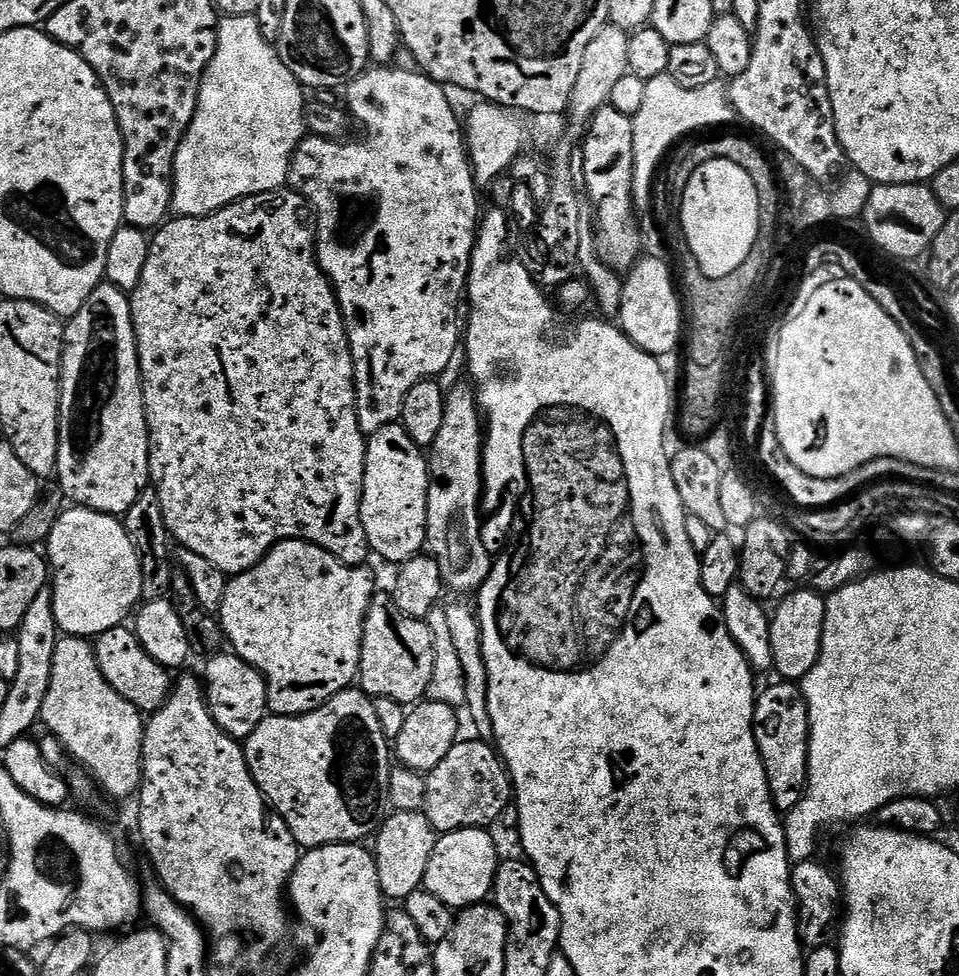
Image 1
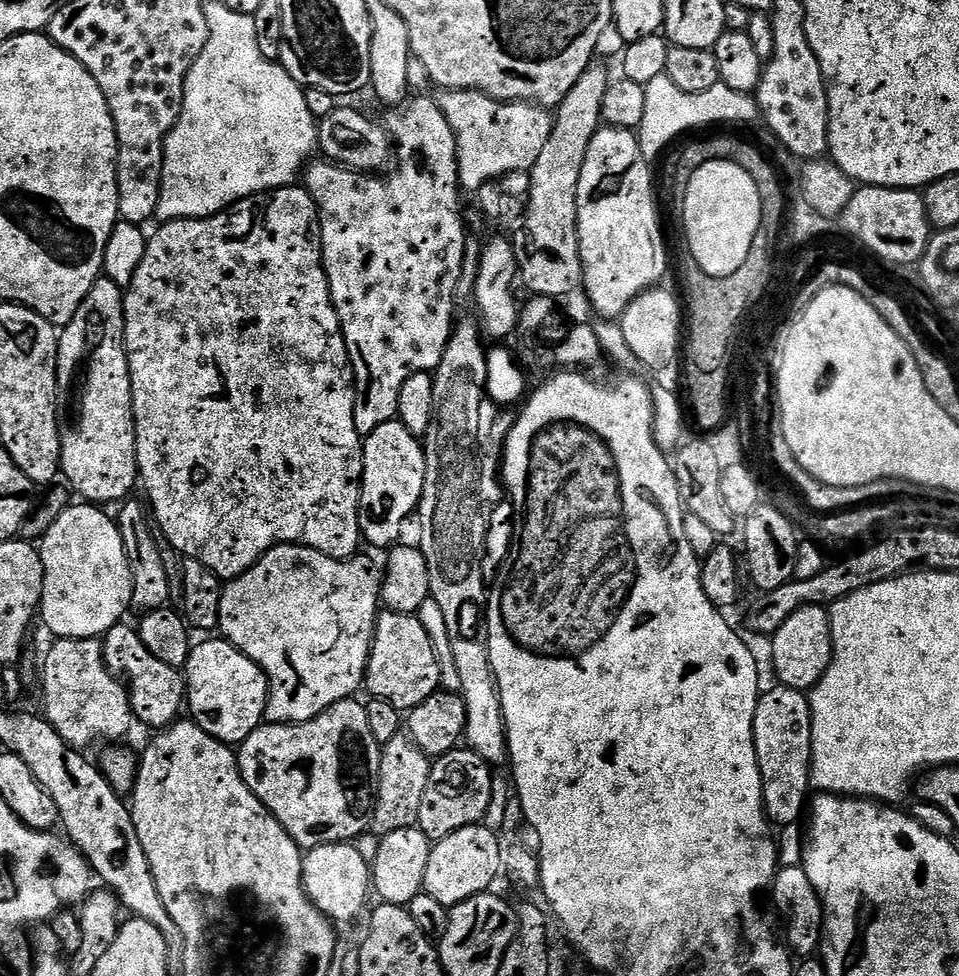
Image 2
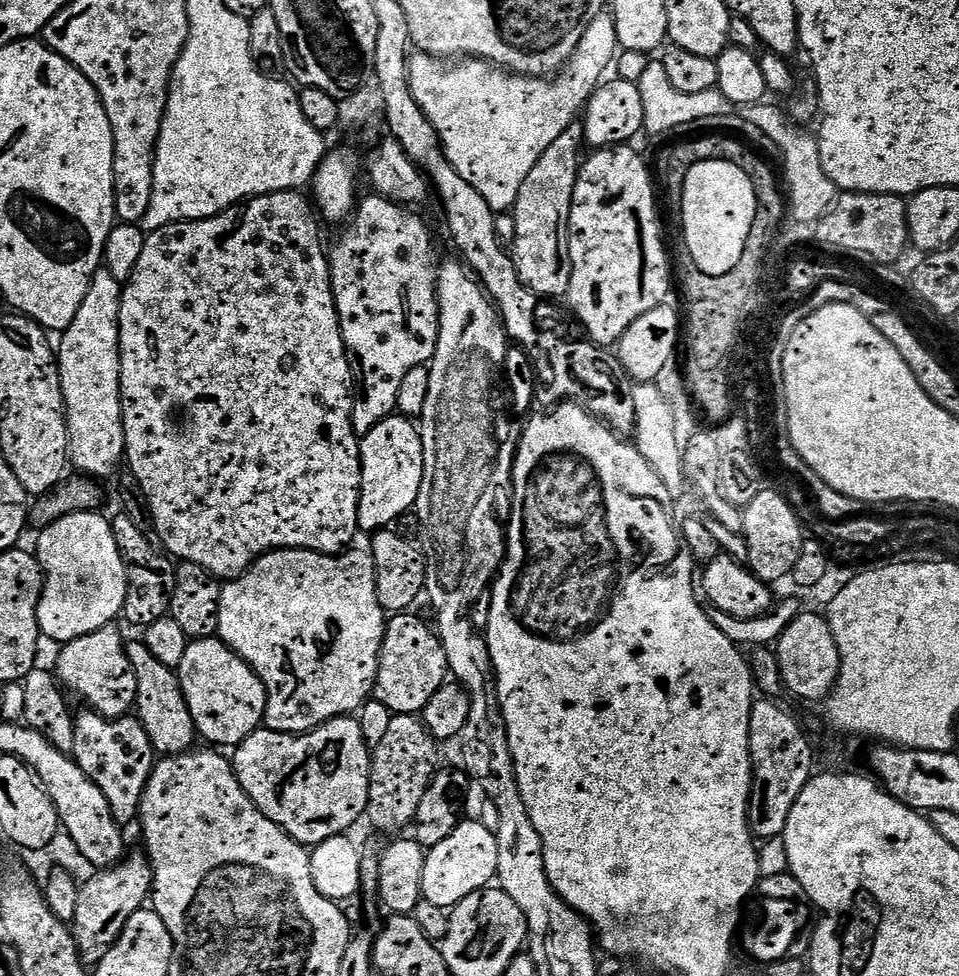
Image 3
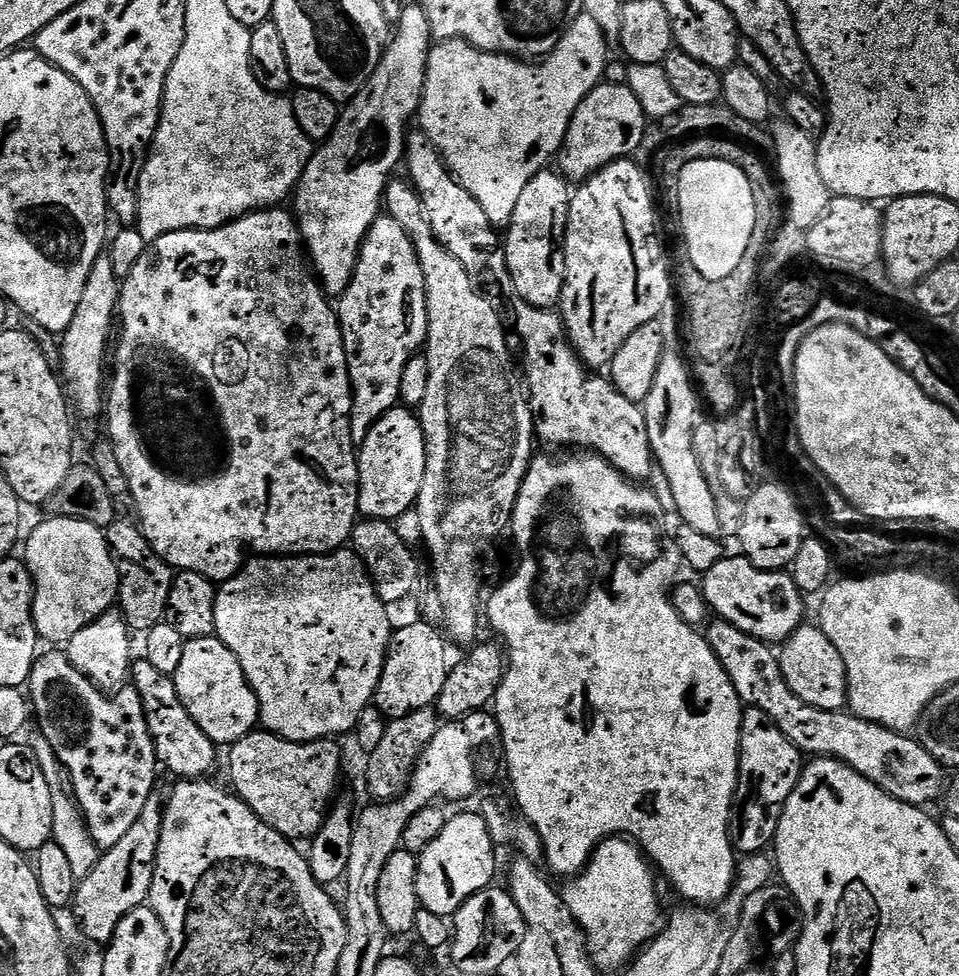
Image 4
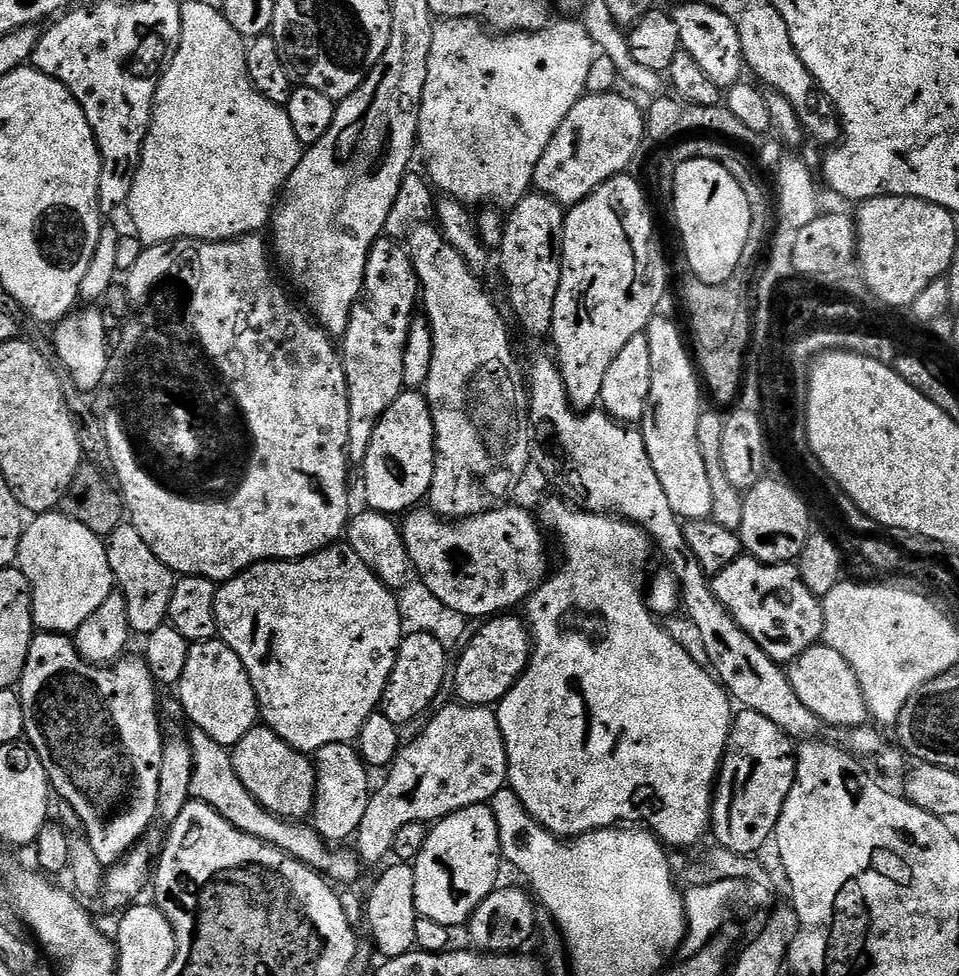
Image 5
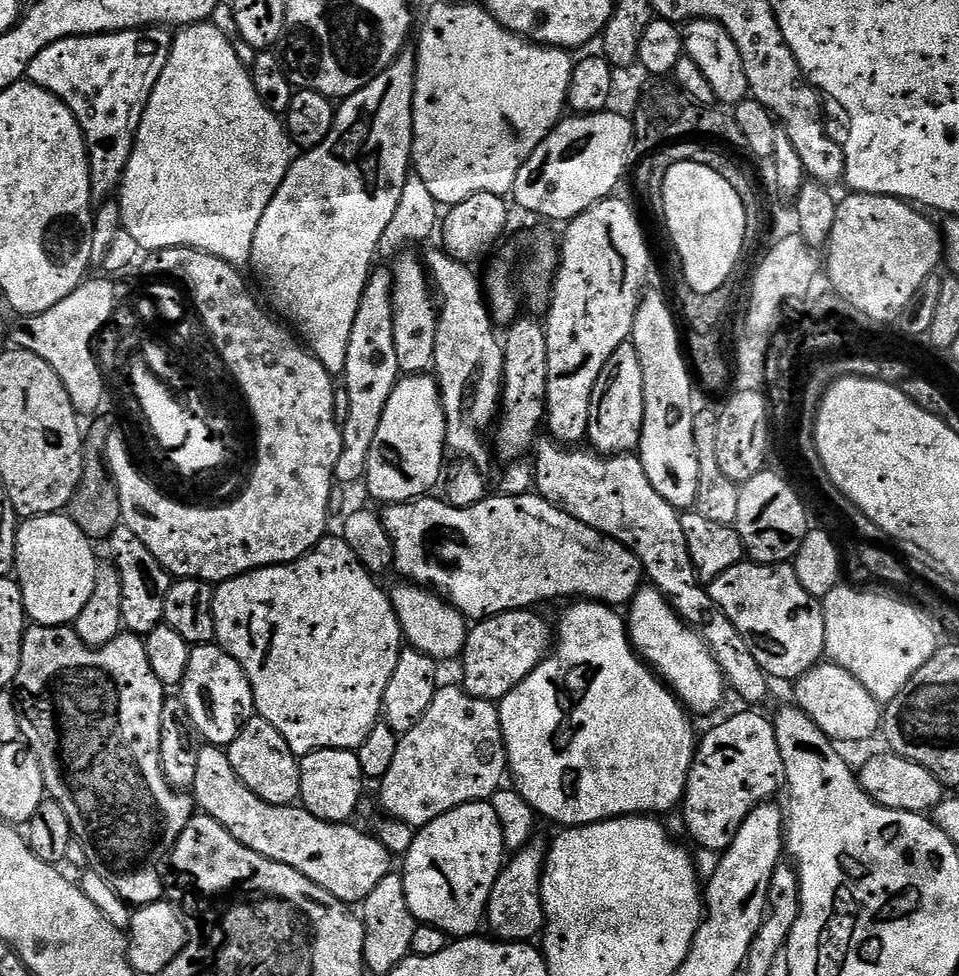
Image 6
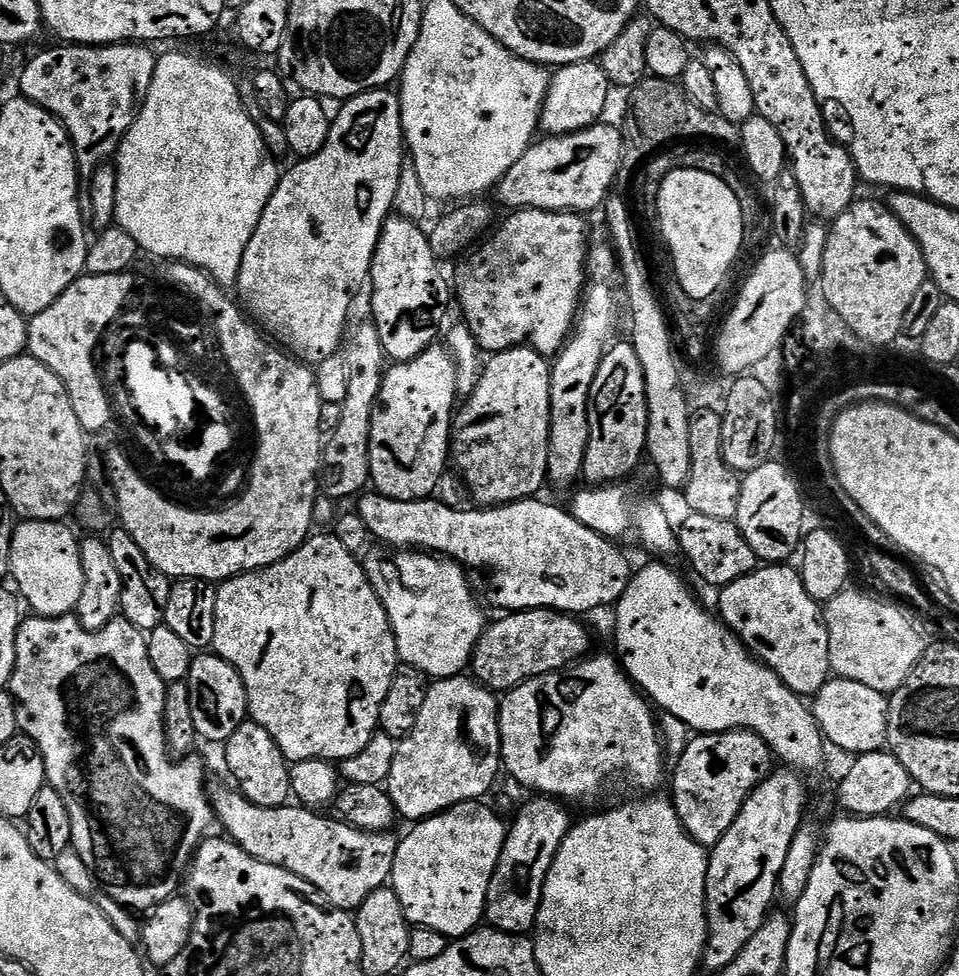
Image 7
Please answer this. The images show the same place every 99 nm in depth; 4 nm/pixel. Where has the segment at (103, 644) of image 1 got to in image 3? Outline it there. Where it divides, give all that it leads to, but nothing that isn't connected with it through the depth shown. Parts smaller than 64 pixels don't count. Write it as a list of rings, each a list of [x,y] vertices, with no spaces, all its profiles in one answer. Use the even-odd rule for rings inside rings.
[[[142,642],[129,643],[127,650],[132,669],[138,678],[134,712],[150,738],[153,753],[161,757],[181,756],[195,745],[192,743],[198,740],[198,733],[190,714],[190,706],[186,706],[180,689],[179,675],[173,669],[162,666],[162,662],[158,662],[158,658],[154,658],[154,654],[150,654],[150,650]]]

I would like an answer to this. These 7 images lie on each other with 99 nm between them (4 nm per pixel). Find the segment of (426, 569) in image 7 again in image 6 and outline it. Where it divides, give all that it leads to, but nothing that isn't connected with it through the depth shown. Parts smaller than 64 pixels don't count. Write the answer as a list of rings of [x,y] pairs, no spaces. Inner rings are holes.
[[[400,582],[396,589],[391,589],[392,608],[396,611],[396,617],[400,623],[400,630],[403,639],[411,647],[418,649],[422,654],[433,656],[437,662],[452,660],[461,655],[464,651],[464,643],[468,641],[469,621],[464,619],[464,615],[457,608],[452,607],[443,596],[427,587],[421,586],[415,582]]]

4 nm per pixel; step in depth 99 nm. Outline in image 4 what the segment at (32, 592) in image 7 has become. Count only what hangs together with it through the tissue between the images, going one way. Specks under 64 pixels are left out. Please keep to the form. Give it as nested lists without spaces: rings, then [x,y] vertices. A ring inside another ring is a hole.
[[[53,516],[51,518],[44,518],[44,521],[33,530],[32,533],[27,533],[26,539],[22,544],[22,559],[28,565],[28,572],[32,575],[32,586],[36,593],[32,599],[32,617],[36,623],[36,635],[41,641],[49,640],[49,645],[64,646],[70,638],[74,638],[74,634],[78,634],[78,630],[82,630],[82,626],[86,626],[90,622],[94,622],[103,612],[109,611],[117,603],[120,594],[120,569],[118,561],[112,555],[112,550],[108,546],[108,537],[101,529],[96,528],[90,522],[82,522],[74,518],[62,518],[61,516]]]

